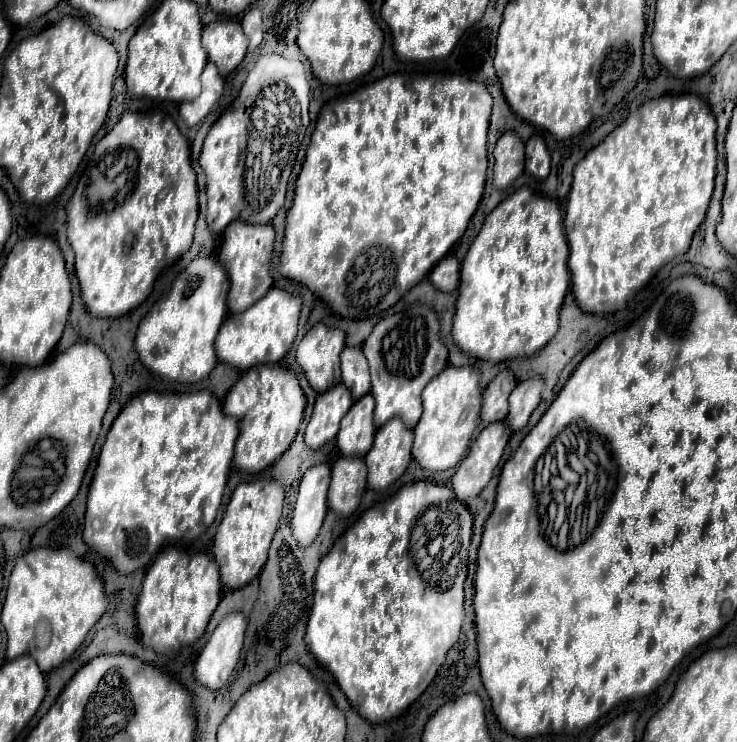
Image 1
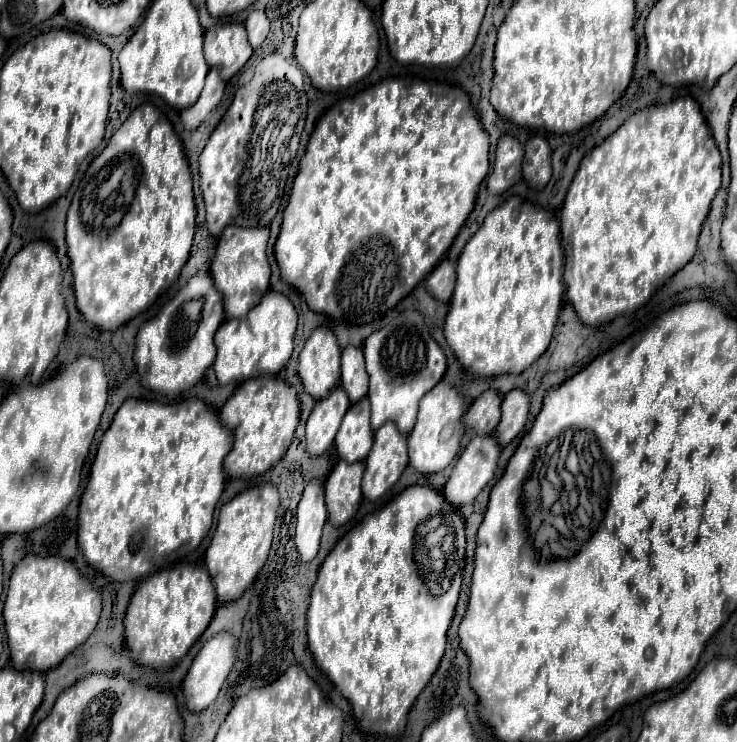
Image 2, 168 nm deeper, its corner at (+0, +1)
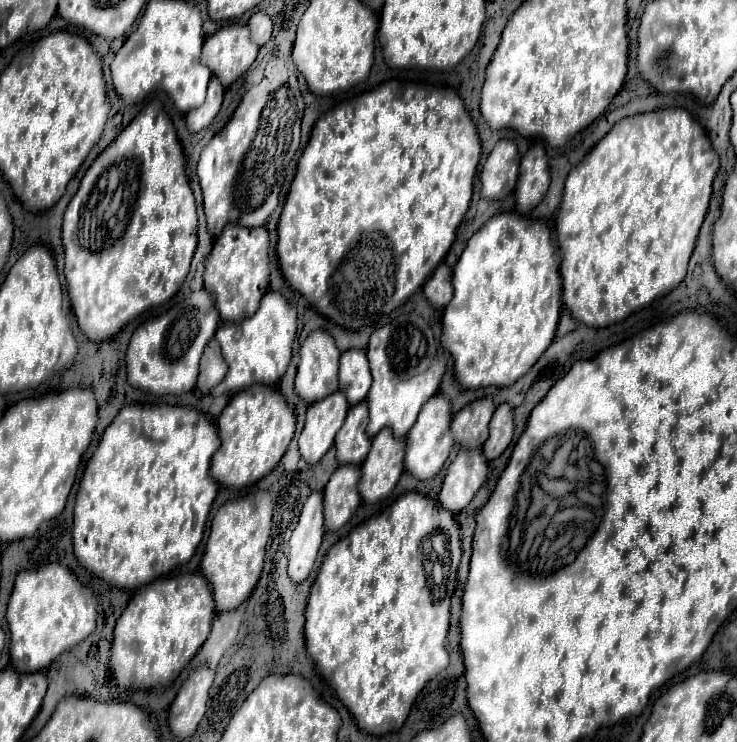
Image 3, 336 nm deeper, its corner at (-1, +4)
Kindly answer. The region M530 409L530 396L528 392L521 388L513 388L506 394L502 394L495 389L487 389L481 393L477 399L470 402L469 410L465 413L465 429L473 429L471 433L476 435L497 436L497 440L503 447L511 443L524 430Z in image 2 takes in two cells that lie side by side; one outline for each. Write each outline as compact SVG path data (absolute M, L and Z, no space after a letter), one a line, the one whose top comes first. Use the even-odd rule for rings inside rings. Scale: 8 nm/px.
M491 388L481 393L470 402L469 410L465 413L465 429L471 427L471 433L476 435L494 434L501 420L503 398L504 394Z
M513 388L504 394L502 414L494 435L503 447L511 443L524 430L530 409L530 396L521 388Z

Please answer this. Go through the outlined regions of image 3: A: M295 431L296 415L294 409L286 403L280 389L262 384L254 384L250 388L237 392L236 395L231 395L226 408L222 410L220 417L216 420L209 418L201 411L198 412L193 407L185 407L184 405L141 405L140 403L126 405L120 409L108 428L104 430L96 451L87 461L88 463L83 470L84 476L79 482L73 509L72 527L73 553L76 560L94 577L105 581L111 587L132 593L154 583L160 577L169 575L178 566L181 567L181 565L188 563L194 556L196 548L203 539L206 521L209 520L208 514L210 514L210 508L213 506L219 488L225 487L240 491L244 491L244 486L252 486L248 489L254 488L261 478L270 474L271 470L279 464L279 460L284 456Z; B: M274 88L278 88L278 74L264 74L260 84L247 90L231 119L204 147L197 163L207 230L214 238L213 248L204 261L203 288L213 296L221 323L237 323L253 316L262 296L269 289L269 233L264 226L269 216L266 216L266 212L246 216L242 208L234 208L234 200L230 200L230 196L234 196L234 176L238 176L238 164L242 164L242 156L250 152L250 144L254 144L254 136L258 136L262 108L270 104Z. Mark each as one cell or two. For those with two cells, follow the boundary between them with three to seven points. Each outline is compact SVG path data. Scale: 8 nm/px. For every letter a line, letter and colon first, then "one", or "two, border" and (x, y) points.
A: two, border (216, 420), (215, 424), (219, 442), (210, 457), (208, 469), (211, 476), (220, 486)
B: two, border (263, 226), (249, 227), (229, 222), (214, 238)

